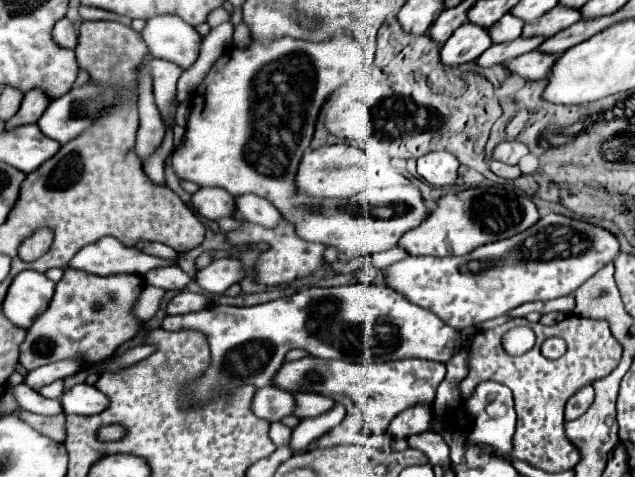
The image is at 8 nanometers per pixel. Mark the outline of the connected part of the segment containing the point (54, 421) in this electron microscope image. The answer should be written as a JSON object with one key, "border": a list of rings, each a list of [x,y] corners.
{"border":[[[21,409],[18,417],[44,436],[56,442],[64,442],[64,414],[42,416]]]}

